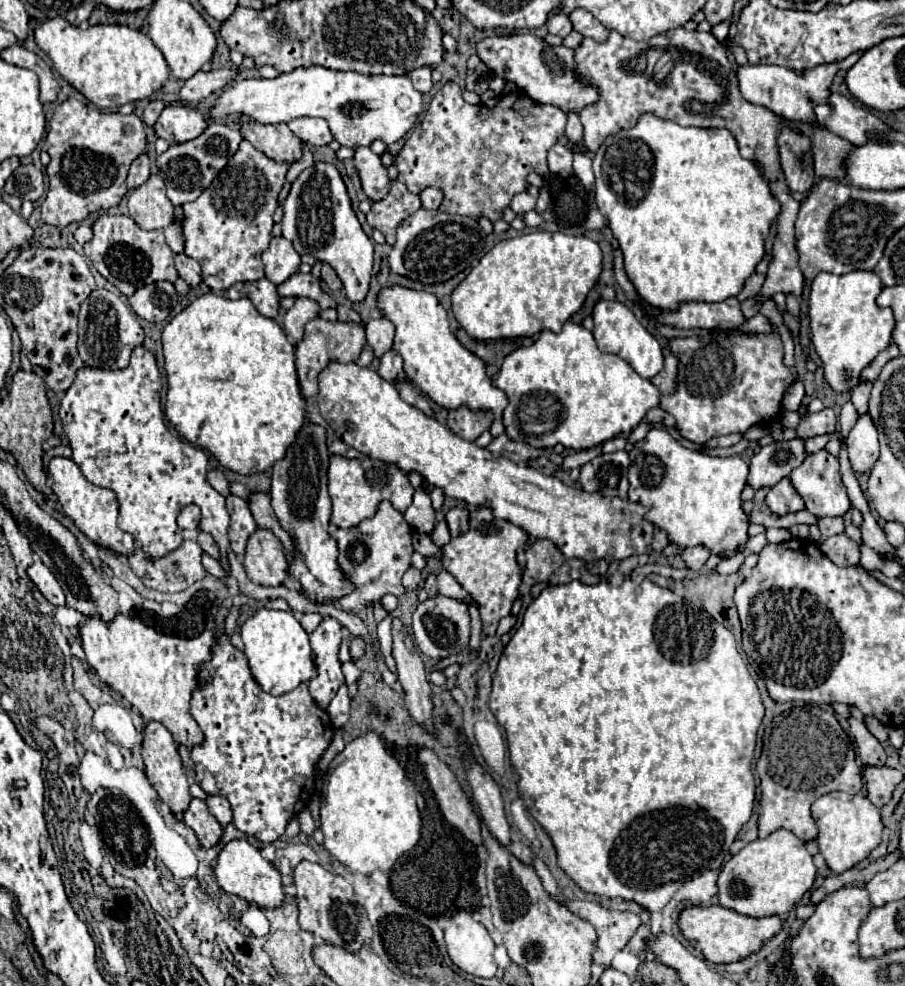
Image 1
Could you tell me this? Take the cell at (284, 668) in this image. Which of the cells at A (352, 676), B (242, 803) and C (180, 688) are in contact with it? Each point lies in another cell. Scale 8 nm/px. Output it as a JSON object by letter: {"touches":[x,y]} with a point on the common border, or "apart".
{"A":"apart","B":{"touches":[261,687]},"C":"apart"}

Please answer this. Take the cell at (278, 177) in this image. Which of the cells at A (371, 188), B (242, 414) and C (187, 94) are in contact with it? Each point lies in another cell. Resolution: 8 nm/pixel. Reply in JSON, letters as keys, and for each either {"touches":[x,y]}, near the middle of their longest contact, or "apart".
{"A":"apart","B":{"touches":[218,292]},"C":"apart"}

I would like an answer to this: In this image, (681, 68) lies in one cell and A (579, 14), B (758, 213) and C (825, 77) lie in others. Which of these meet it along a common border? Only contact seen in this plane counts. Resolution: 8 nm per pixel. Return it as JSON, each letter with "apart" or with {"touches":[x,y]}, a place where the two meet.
{"A":{"touches":[596,39]},"B":{"touches":[693,126]},"C":{"touches":[754,103]}}

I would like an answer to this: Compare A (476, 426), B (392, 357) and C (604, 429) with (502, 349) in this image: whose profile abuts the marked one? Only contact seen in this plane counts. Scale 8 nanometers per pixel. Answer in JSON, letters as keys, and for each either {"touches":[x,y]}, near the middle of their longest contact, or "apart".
{"A":"apart","B":"apart","C":{"touches":[503,360]}}

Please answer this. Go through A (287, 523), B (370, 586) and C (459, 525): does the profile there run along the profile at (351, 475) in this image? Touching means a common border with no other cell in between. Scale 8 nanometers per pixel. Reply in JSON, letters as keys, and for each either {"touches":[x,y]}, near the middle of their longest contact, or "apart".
{"A":{"touches":[327,490]},"B":{"touches":[374,513]},"C":"apart"}

